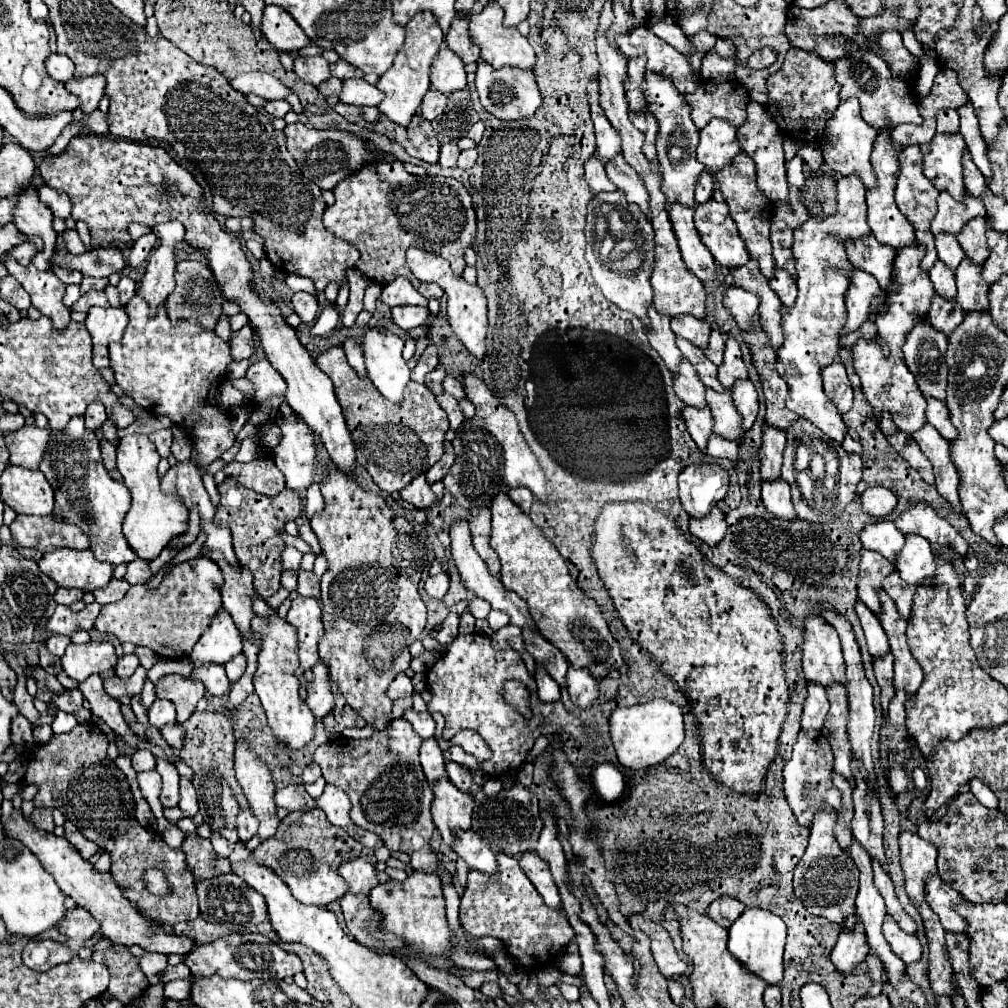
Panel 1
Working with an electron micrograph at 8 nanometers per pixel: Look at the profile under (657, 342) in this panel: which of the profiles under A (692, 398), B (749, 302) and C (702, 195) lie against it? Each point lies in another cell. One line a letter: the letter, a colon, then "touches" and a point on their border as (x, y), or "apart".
A: touches (680, 367)
B: apart
C: apart

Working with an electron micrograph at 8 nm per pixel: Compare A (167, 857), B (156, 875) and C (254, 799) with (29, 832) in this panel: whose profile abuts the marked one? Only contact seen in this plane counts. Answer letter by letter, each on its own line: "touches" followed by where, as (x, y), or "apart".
A: touches (134, 903)
B: apart
C: apart

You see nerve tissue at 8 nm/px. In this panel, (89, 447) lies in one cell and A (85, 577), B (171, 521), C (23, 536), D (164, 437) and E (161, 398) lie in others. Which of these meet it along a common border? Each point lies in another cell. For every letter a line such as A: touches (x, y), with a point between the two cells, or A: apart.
A: touches (98, 559)
B: touches (124, 519)
C: touches (74, 524)
D: apart
E: apart

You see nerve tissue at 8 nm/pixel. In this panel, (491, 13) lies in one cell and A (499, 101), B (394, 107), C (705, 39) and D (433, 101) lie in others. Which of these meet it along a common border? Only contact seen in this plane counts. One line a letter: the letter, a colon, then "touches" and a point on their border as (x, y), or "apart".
A: touches (505, 66)
B: apart
C: apart
D: apart

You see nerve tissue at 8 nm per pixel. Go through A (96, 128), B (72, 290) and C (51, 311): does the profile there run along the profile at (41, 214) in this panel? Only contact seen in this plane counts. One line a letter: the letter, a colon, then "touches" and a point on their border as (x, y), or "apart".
A: apart
B: apart
C: touches (40, 269)

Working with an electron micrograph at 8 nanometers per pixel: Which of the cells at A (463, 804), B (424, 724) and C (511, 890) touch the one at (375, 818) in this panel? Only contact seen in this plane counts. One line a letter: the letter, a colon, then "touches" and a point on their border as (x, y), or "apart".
A: touches (430, 808)
B: touches (412, 727)
C: apart

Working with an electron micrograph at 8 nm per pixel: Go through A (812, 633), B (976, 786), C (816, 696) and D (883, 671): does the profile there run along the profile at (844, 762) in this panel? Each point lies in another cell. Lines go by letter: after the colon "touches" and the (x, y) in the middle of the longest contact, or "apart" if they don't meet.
A: touches (836, 683)
B: apart
C: touches (828, 709)
D: apart

